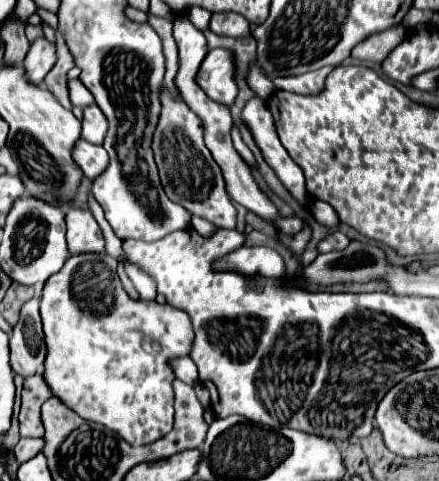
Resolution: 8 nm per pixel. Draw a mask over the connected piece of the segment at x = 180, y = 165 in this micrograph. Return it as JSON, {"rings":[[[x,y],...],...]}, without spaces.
{"rings":[[[167,91],[161,93],[161,105],[159,125],[153,135],[153,151],[165,193],[191,215],[203,217],[217,227],[235,229],[237,209],[229,197],[223,197],[223,181],[211,181],[211,155],[203,143],[201,121],[189,111],[181,97],[173,97]]]}

